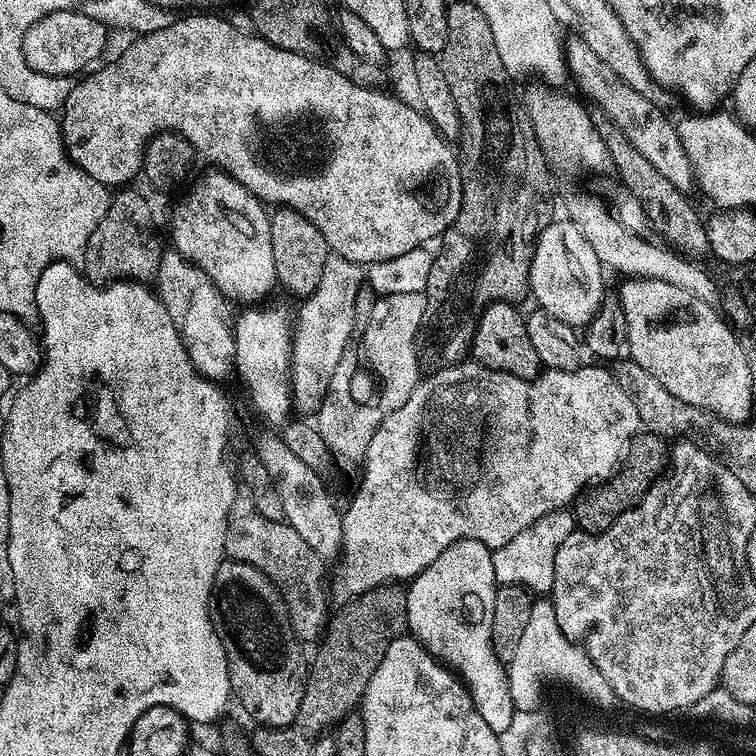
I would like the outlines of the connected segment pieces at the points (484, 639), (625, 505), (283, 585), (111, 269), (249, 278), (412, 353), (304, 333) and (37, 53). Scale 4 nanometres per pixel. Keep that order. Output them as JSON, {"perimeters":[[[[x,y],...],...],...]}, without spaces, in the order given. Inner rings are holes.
{"perimeters":[[[[459,540],[446,550],[442,550],[442,554],[438,554],[438,558],[434,558],[434,562],[426,566],[426,570],[413,576],[407,585],[406,618],[407,631],[411,636],[419,640],[421,646],[435,660],[450,666],[451,671],[459,677],[464,687],[468,689],[468,693],[472,695],[474,706],[486,722],[486,726],[490,726],[490,730],[499,734],[509,729],[516,708],[510,698],[505,665],[496,657],[496,652],[492,649],[494,602],[498,591],[492,553],[493,549],[487,548],[477,540]]],[[[641,431],[630,442],[619,472],[611,480],[593,487],[587,495],[575,501],[574,519],[577,529],[581,532],[589,532],[591,536],[605,532],[623,512],[628,512],[640,503],[641,498],[648,493],[649,488],[661,476],[665,475],[669,464],[669,441],[665,437],[657,436],[655,432]]],[[[237,495],[228,515],[224,555],[230,560],[246,562],[262,570],[262,574],[270,578],[270,582],[284,599],[288,621],[297,640],[316,642],[323,637],[330,619],[330,596],[326,591],[326,576],[324,580],[326,564],[318,554],[314,554],[314,550],[310,550],[310,546],[306,546],[305,540],[298,535],[298,530],[294,530],[283,520],[262,518],[262,514],[258,514],[254,506],[251,495]]],[[[120,190],[113,195],[102,222],[88,236],[82,271],[94,285],[103,286],[117,280],[152,282],[158,274],[162,246],[152,222],[152,208],[138,193],[128,191],[132,190]]],[[[208,170],[198,180],[183,193],[184,201],[172,212],[171,247],[205,272],[225,300],[237,300],[240,306],[267,301],[264,299],[278,284],[270,246],[269,209],[230,174]]],[[[422,292],[418,294],[392,294],[372,301],[370,318],[362,325],[364,348],[368,351],[368,364],[372,376],[378,381],[378,403],[381,413],[398,410],[410,394],[414,394],[422,379],[422,365],[418,355],[418,337],[424,326],[426,302]]],[[[330,254],[326,258],[326,267],[322,269],[322,278],[314,294],[303,297],[300,314],[294,318],[292,333],[292,407],[298,413],[319,413],[322,402],[328,393],[330,378],[342,354],[353,343],[352,331],[358,328],[354,302],[358,290],[366,283],[363,267],[350,258]]],[[[82,10],[55,12],[30,26],[24,39],[24,57],[36,72],[47,76],[71,76],[83,73],[97,63],[96,59],[108,44],[110,29],[107,24],[99,24]],[[92,64],[92,65],[91,65]],[[89,67],[89,68],[88,68]],[[83,68],[88,68],[84,69]]]]}

